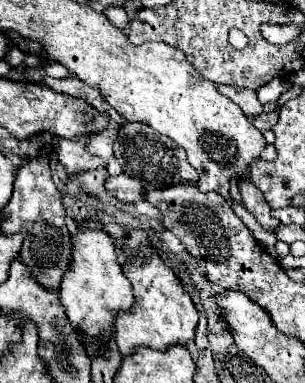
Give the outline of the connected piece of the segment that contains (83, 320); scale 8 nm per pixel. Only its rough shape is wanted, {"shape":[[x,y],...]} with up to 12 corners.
{"shape":[[96,216],[76,224],[58,294],[74,328],[112,340],[134,304]]}

